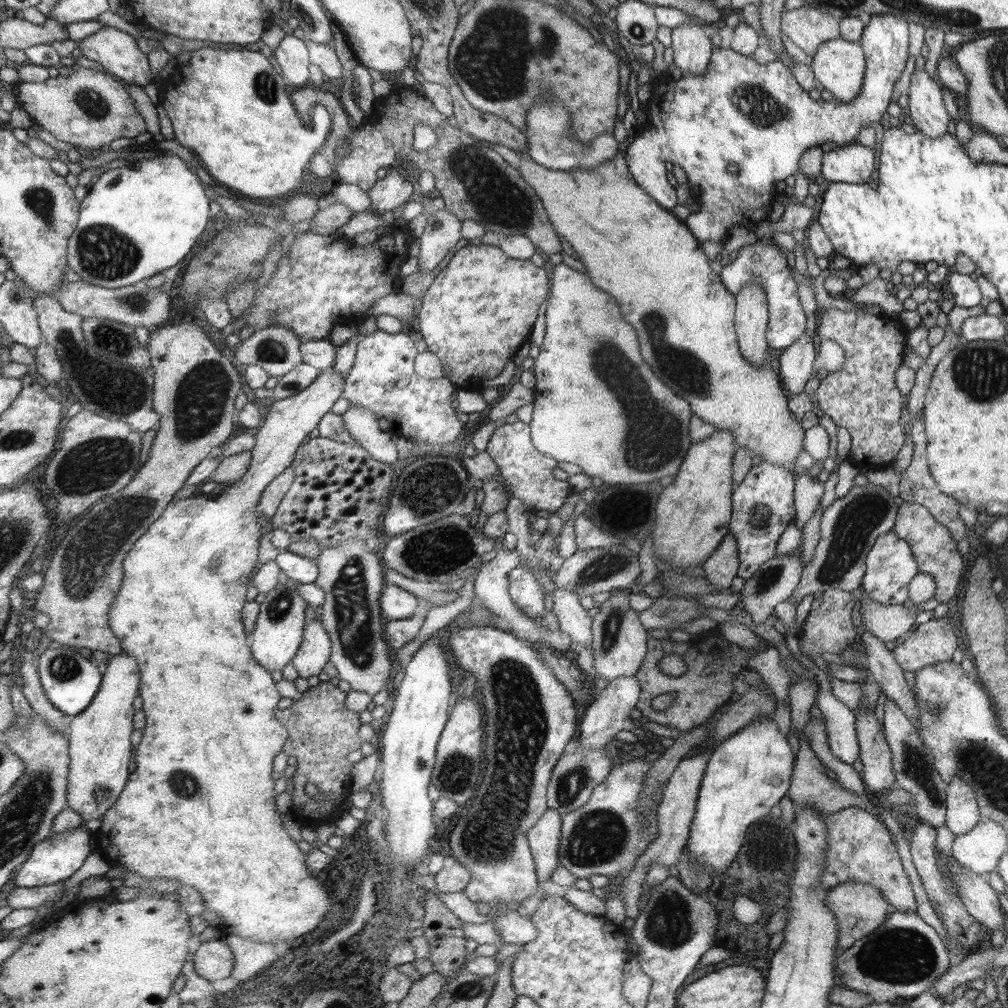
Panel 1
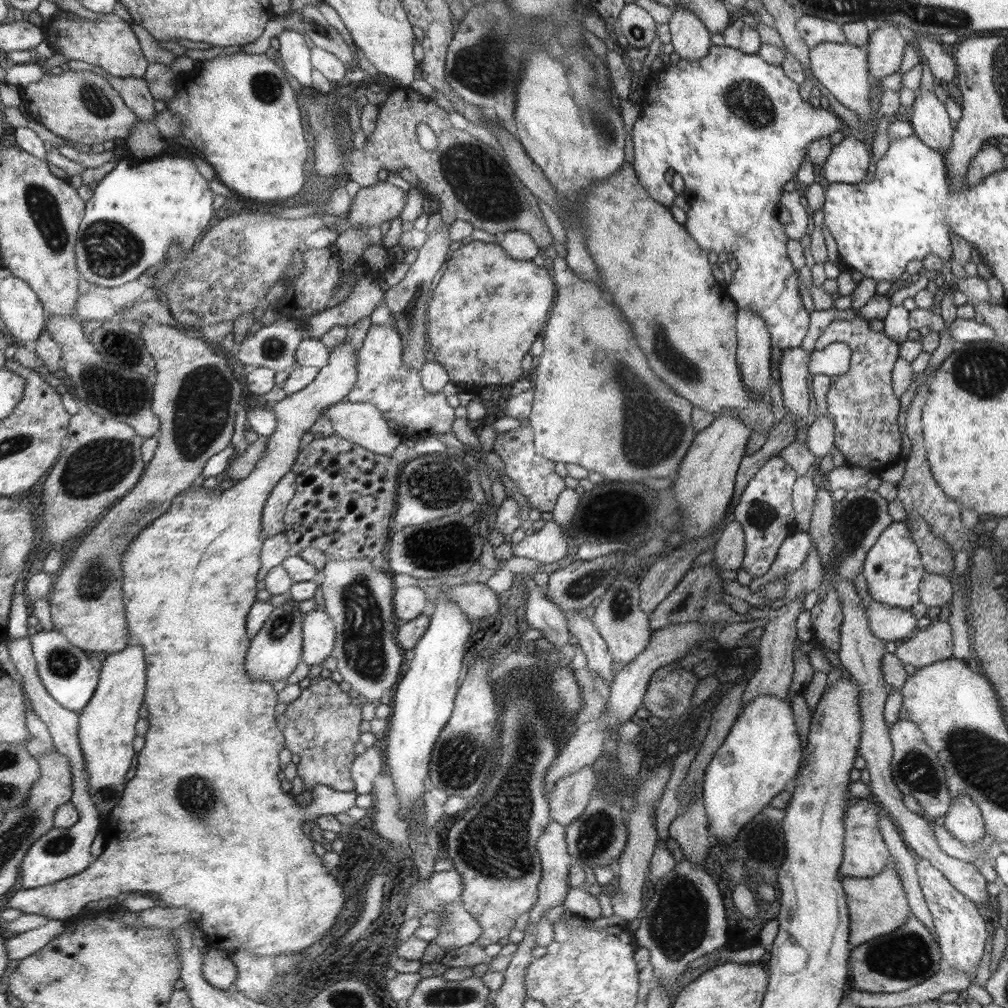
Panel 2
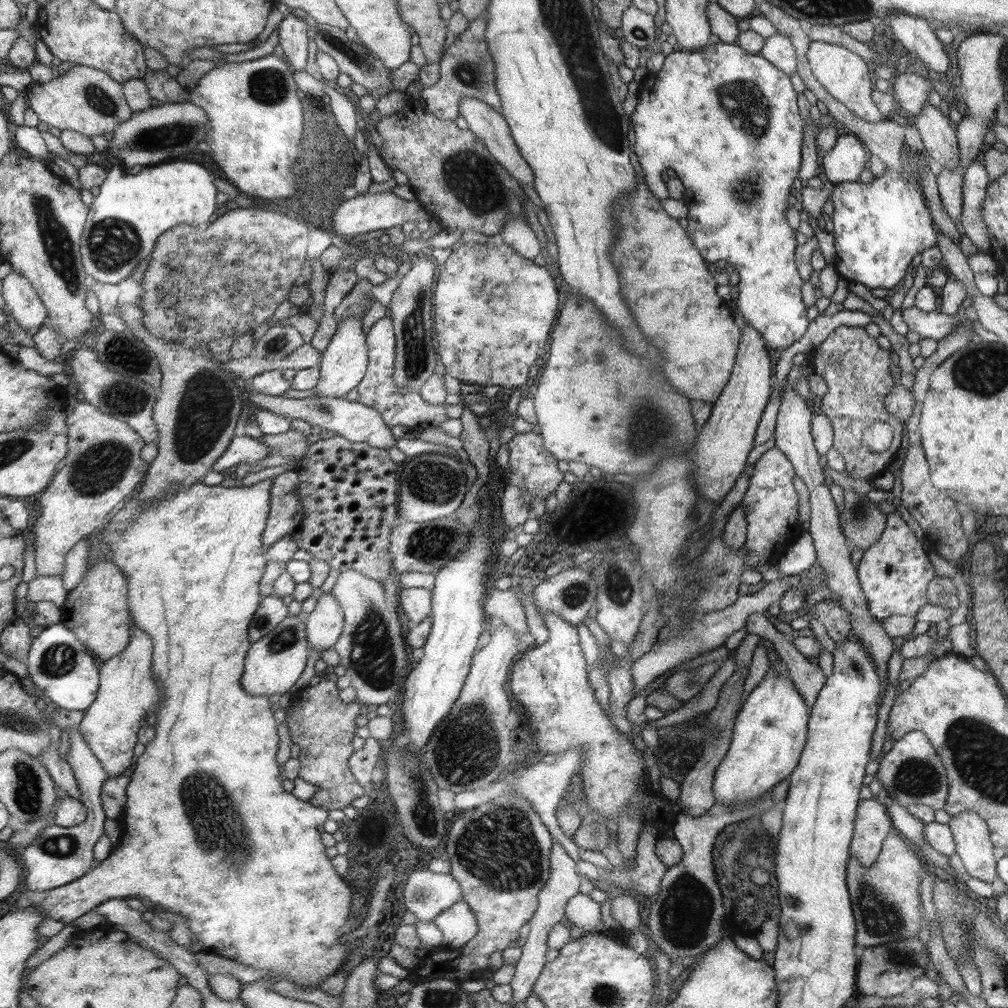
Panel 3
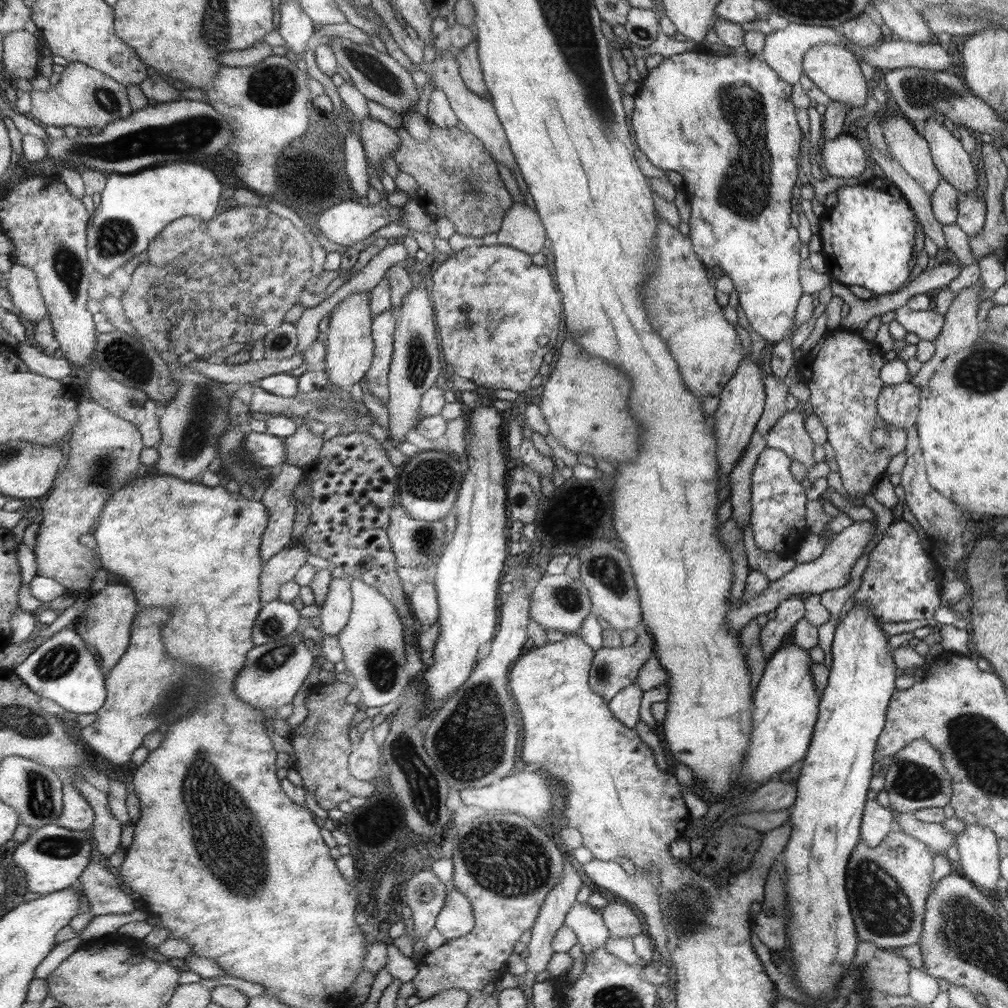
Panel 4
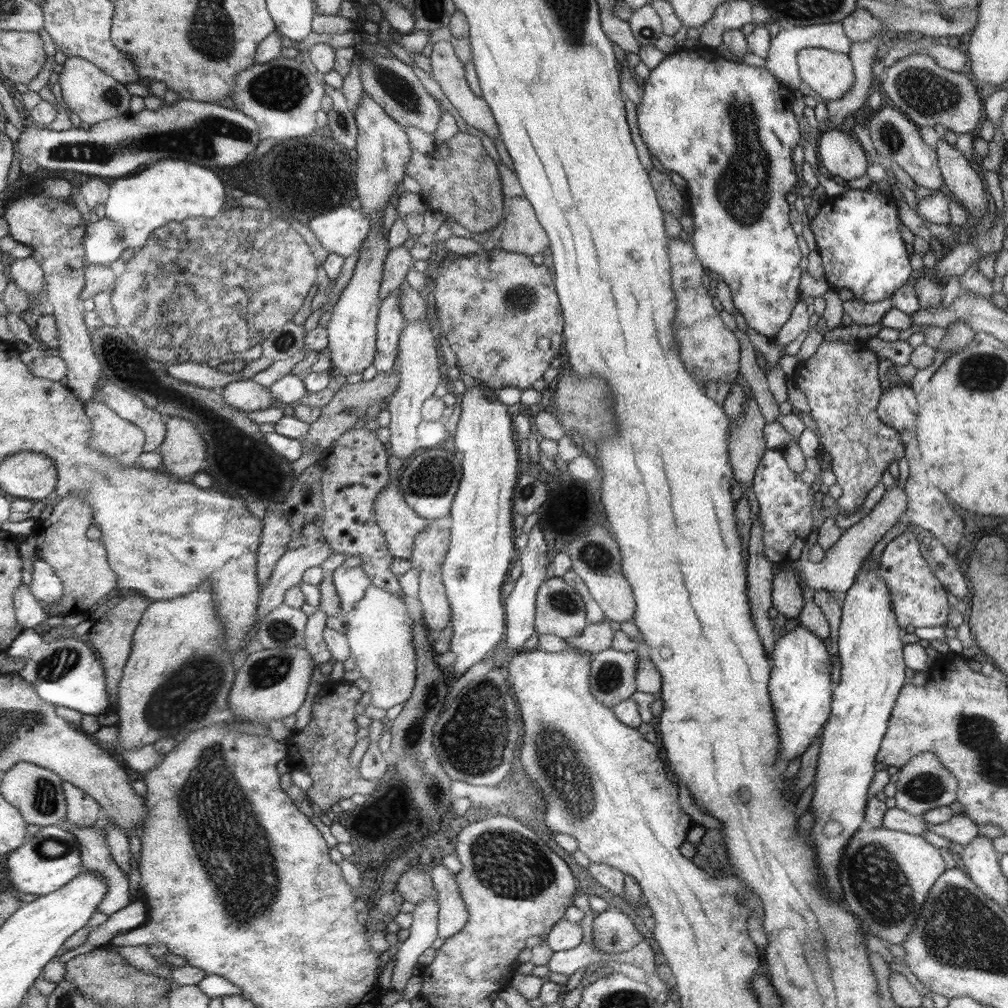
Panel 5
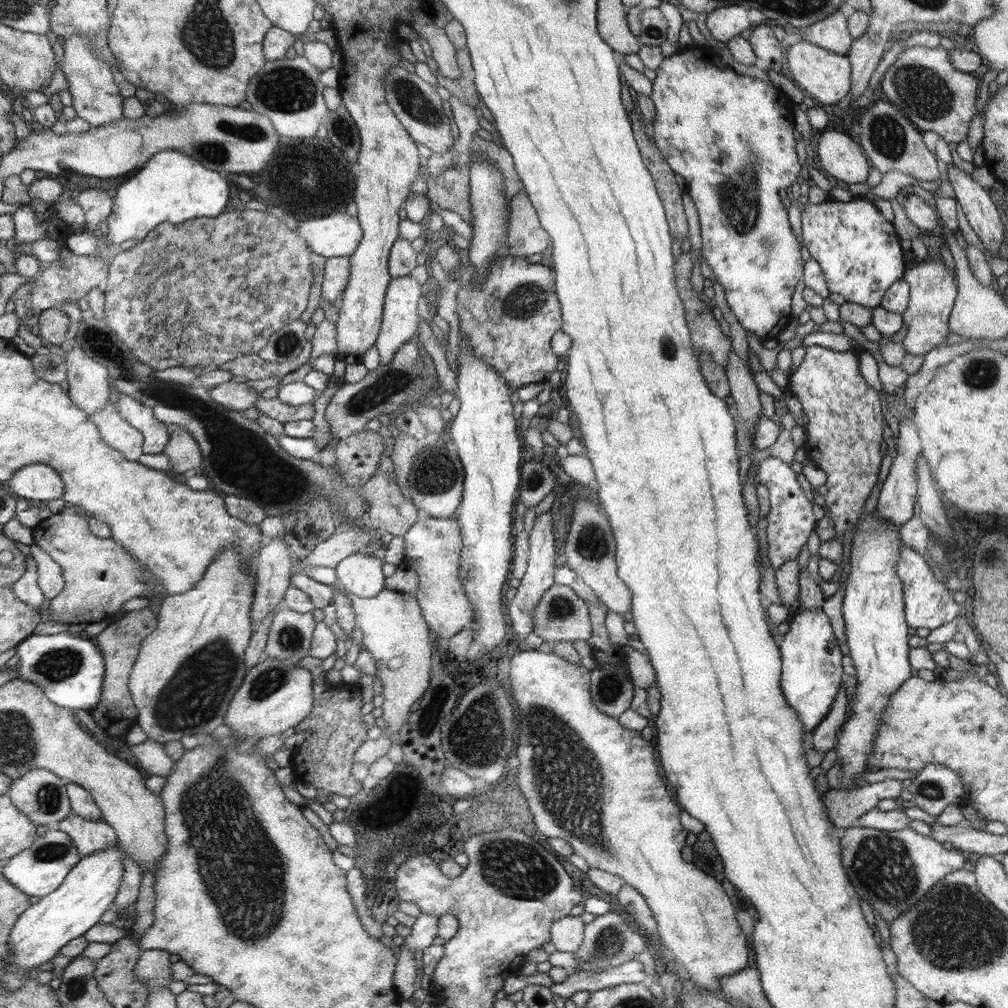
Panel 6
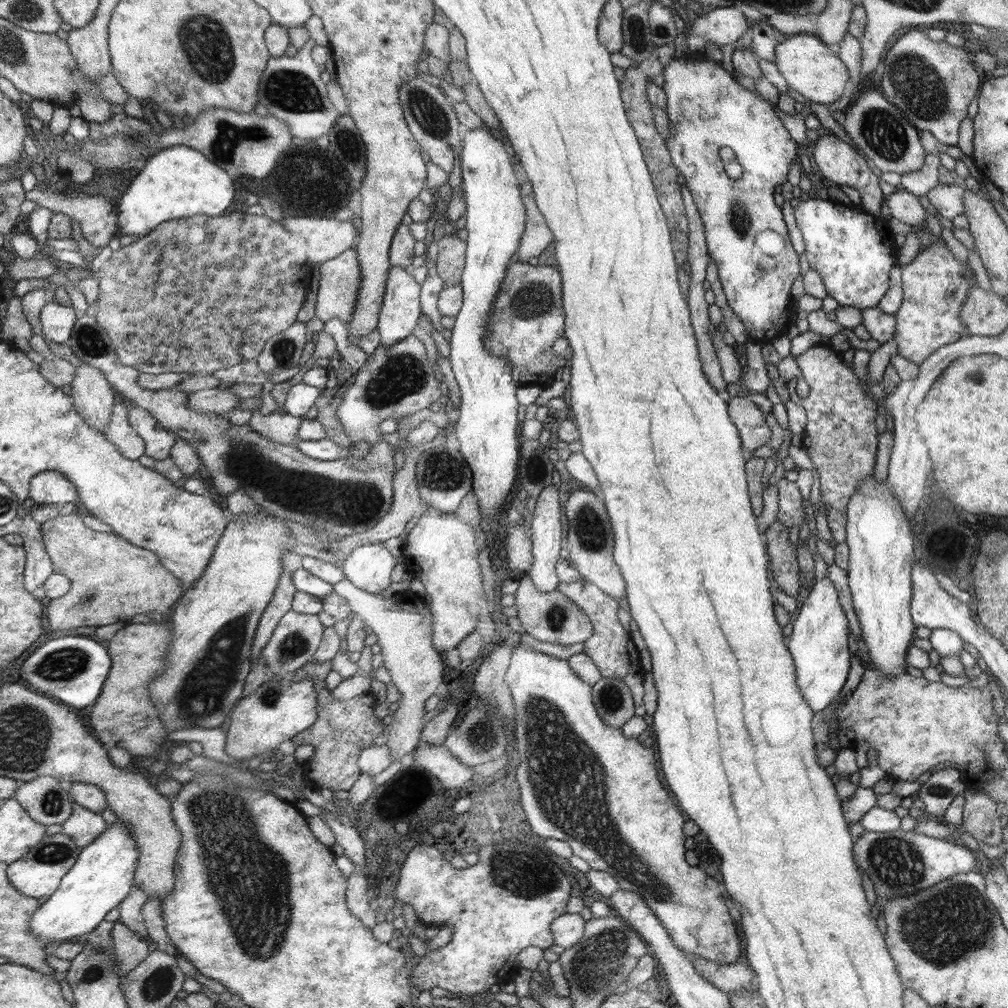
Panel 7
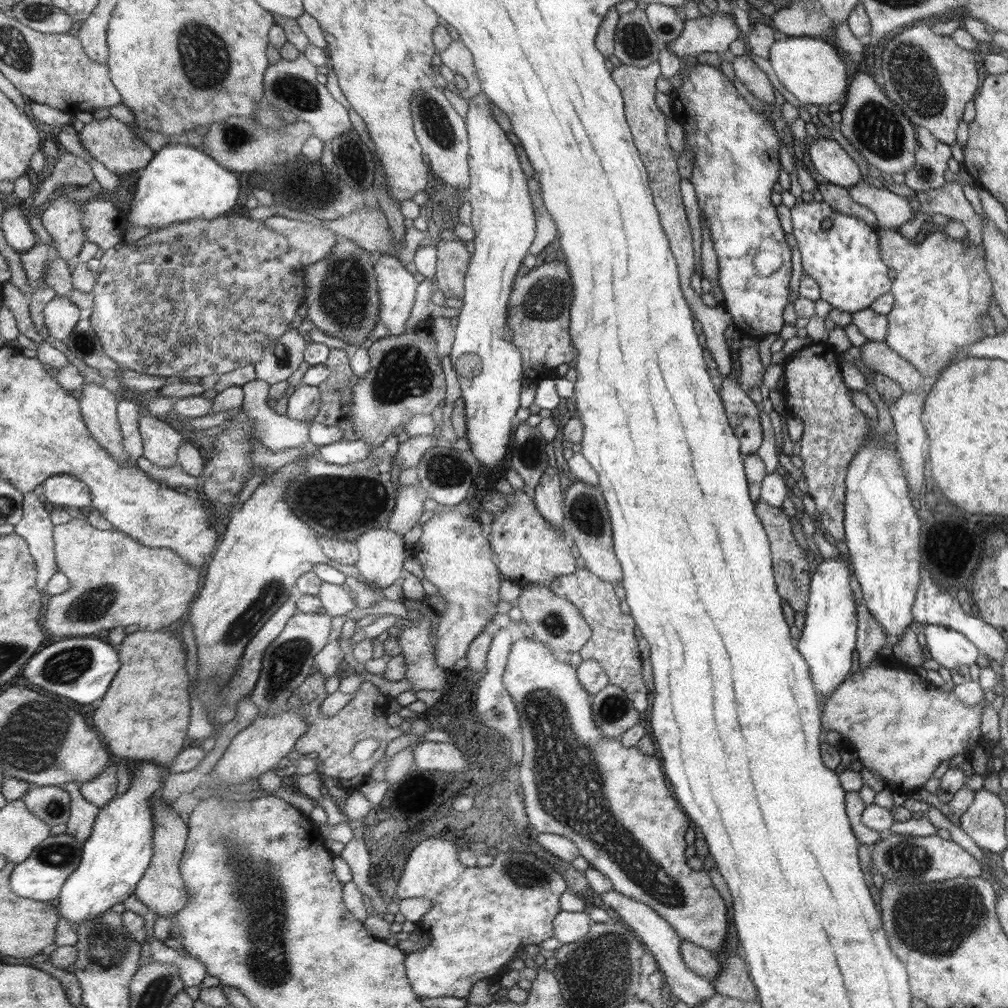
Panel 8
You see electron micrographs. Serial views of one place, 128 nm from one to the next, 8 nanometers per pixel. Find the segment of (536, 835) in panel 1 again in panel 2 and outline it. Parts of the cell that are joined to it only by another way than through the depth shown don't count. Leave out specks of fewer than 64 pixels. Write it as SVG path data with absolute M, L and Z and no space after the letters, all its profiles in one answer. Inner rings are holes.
M552 821L537 842L542 856L543 880L539 884L539 900L531 909L530 923L540 923L544 911L564 904L572 886L569 872L574 860L568 852L567 829Z

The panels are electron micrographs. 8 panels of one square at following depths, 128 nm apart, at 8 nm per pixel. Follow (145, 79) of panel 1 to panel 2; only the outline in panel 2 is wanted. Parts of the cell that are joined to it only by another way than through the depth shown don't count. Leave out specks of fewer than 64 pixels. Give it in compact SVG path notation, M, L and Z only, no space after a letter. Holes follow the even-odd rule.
M65 11L58 12L42 28L47 41L67 60L82 60L101 66L104 70L120 78L145 78L149 62L140 49L136 35L131 26L118 14L101 14L100 22L89 22L86 18Z

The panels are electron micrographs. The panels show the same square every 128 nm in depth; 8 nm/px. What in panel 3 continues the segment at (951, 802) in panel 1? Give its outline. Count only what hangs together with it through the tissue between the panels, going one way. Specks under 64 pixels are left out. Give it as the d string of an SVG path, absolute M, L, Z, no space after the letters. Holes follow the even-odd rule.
M973 810L952 816L949 822L955 840L955 853L960 856L970 876L992 883L996 874L996 856L992 832Z

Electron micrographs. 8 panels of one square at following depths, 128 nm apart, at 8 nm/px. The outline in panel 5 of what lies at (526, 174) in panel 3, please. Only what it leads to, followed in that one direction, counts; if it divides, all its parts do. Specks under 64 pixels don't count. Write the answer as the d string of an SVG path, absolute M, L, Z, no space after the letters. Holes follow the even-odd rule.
M440 40L433 45L431 57L431 67L433 77L442 88L442 92L448 100L453 104L454 108L458 110L460 116L467 122L468 126L473 126L479 131L485 132L495 142L500 139L499 125L495 121L494 113L491 111L490 105L478 94L474 94L470 88L466 78L466 68L463 61L456 56L454 46L450 41Z

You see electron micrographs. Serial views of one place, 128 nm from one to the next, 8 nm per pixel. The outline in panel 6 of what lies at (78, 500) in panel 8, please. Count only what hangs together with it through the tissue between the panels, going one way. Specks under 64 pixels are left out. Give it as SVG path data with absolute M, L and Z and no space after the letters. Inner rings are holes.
M32 464L18 471L8 485L13 494L31 504L44 505L66 497L66 481L58 470L48 464Z

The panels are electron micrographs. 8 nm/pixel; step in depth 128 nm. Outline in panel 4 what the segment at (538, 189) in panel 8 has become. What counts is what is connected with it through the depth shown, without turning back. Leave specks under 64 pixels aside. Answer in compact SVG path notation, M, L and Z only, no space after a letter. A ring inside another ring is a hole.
M529 202L514 203L497 234L498 245L508 245L532 256L542 251L547 235L539 214Z

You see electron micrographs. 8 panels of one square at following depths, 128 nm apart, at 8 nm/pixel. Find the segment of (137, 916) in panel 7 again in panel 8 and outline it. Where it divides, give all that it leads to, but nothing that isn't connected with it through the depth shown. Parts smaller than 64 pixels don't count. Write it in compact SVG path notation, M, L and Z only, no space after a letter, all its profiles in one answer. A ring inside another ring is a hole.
M156 938L150 941L150 957L153 962L161 962L162 964L173 964L178 967L178 975L186 988L201 986L202 981L206 978L205 964L200 960L196 960L190 952L186 950L174 950Z

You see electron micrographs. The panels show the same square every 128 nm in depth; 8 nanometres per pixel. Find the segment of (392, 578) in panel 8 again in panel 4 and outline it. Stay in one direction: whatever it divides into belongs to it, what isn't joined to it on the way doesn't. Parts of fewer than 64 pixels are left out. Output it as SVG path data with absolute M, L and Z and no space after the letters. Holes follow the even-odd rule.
M347 575L344 578L334 578L330 583L326 602L319 616L322 625L318 630L322 636L337 636L347 625L353 605L351 583L352 579Z

